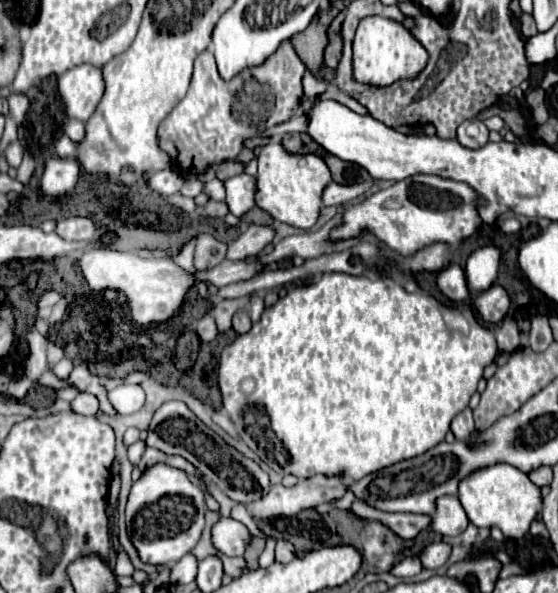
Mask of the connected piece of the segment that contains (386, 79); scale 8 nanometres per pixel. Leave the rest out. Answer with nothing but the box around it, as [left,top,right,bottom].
[354,16,428,86]

